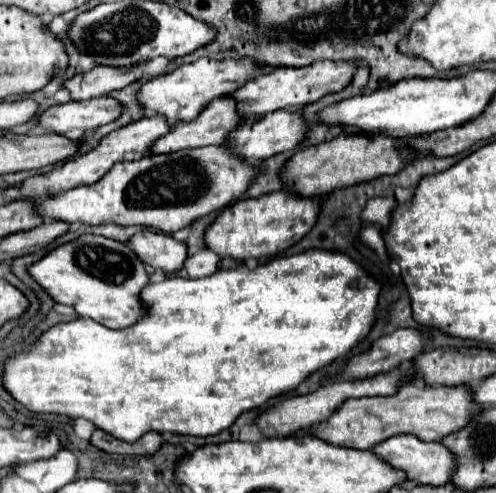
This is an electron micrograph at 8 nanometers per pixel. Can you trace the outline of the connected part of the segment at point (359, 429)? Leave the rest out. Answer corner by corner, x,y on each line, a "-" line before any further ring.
404,384
392,396
374,398
348,398
338,406
338,410
324,422
310,426
310,434
334,444
356,450
370,450
372,446
398,436
412,434
424,442
440,440
446,436
446,428
430,428
430,424
450,424
450,434
464,428
470,416
480,412
480,406
472,402
470,388
450,388
450,386
428,386
428,384

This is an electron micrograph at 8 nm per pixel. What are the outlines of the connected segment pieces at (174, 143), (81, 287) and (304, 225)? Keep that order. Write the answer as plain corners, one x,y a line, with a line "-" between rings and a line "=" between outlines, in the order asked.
230,96
216,98
208,102
208,106
190,122
178,124
168,134
160,136
148,150
150,156
158,154
172,154
186,148
200,148
222,144
228,132
236,128
238,122
236,102
=
82,234
72,242
56,246
44,258
28,268
28,274
48,292
48,296
64,306
72,306
82,318
92,318
106,328
128,328
144,316
140,306
140,288
148,284
144,264
126,244
116,240
=
288,190
262,194
258,198
244,198
230,204
218,214
218,218
206,228
204,242
206,248
220,258
232,258
236,262
248,258
258,260
262,256
276,256
300,242
312,230
318,218
318,210
318,198
292,198

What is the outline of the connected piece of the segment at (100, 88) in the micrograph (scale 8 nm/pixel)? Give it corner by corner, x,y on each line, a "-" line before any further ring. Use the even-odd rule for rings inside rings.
144,64
140,66
128,66
128,68
108,68
108,66
94,66
90,72
84,72
84,74
76,74
72,78
68,78
62,88
70,94
72,100
88,100
88,98
96,98
96,96
108,96
112,90
120,90
124,86
128,86
130,82
138,80
142,76
142,68

